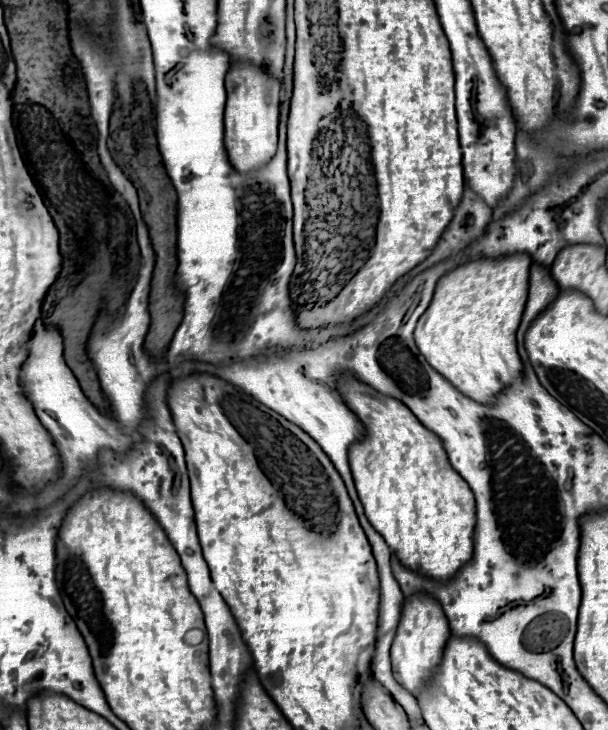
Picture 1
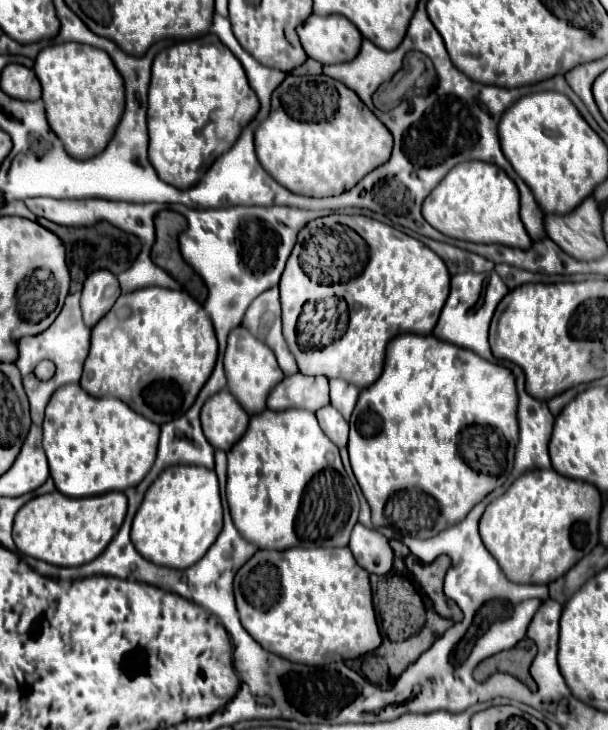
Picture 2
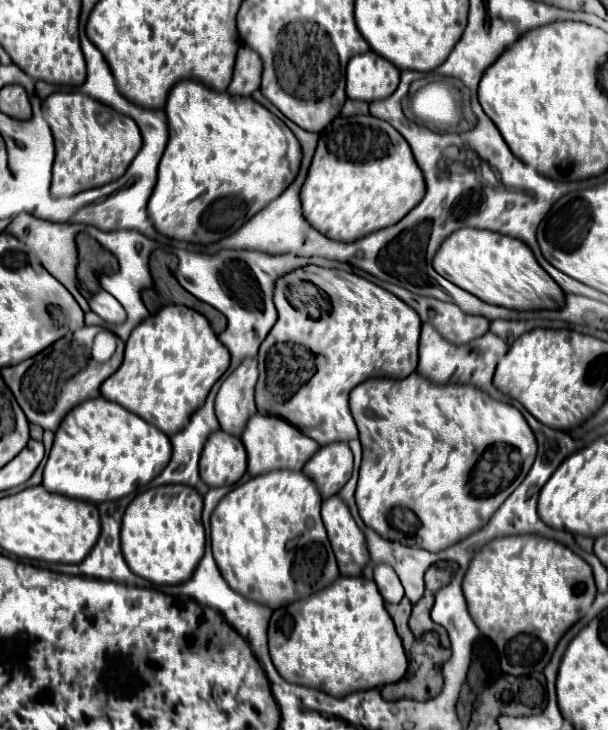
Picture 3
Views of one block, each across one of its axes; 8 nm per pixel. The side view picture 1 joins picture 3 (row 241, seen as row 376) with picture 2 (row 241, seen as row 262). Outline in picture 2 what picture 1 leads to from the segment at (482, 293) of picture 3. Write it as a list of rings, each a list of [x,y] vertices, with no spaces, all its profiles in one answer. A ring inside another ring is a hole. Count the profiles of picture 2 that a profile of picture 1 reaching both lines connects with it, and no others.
[[[462,162],[454,166],[448,176],[424,200],[424,220],[448,238],[474,242],[474,244],[502,244],[510,248],[528,250],[530,236],[520,222],[520,196],[516,184],[504,170],[482,162]]]

